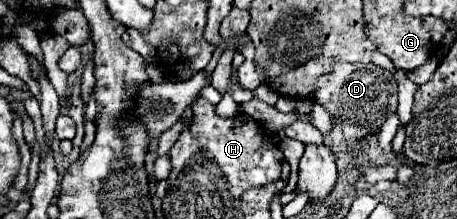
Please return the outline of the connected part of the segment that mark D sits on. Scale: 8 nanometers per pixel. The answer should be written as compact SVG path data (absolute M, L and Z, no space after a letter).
M333 64L333 72L325 74L317 82L315 100L333 114L333 118L341 118L341 128L349 150L353 152L353 142L381 130L385 118L397 110L397 82L393 72L383 70L375 64Z

